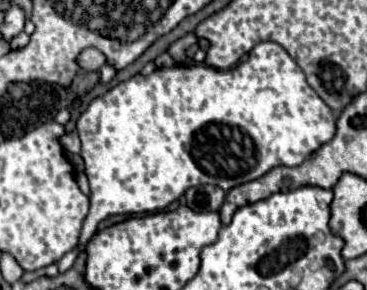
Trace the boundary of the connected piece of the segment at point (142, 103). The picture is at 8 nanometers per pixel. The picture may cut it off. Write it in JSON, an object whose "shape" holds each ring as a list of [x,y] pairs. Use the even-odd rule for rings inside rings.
{"shape":[[[266,41],[266,43],[258,43],[246,61],[242,61],[240,65],[236,65],[234,69],[230,71],[218,71],[218,69],[212,69],[208,65],[192,65],[192,67],[186,67],[186,65],[174,65],[174,67],[164,67],[164,69],[158,69],[154,71],[152,75],[144,77],[144,75],[134,75],[130,77],[128,81],[112,87],[108,93],[104,93],[102,97],[96,97],[90,107],[78,117],[78,123],[76,123],[76,129],[78,129],[78,135],[82,139],[82,159],[86,163],[86,175],[88,175],[88,181],[90,181],[90,189],[92,189],[92,195],[90,195],[90,213],[84,221],[84,227],[82,227],[82,233],[80,233],[80,239],[78,239],[78,245],[68,251],[60,261],[58,261],[58,269],[60,273],[66,273],[68,269],[72,269],[74,261],[78,259],[78,255],[82,253],[82,249],[86,247],[88,239],[92,237],[92,233],[96,231],[96,225],[106,219],[108,215],[128,215],[128,213],[146,213],[146,211],[160,211],[164,209],[166,205],[170,205],[172,201],[176,201],[180,195],[184,195],[186,189],[198,185],[218,185],[220,189],[224,191],[230,191],[234,185],[242,185],[242,183],[248,183],[248,181],[254,181],[258,177],[262,177],[264,173],[268,173],[270,169],[278,167],[278,165],[288,165],[288,167],[294,167],[294,165],[300,165],[310,153],[314,153],[316,149],[320,149],[324,143],[328,143],[334,133],[336,133],[336,117],[332,113],[332,109],[316,95],[316,91],[306,83],[304,79],[304,73],[302,69],[296,65],[296,61],[278,45],[278,43],[272,43],[272,41]]]}

